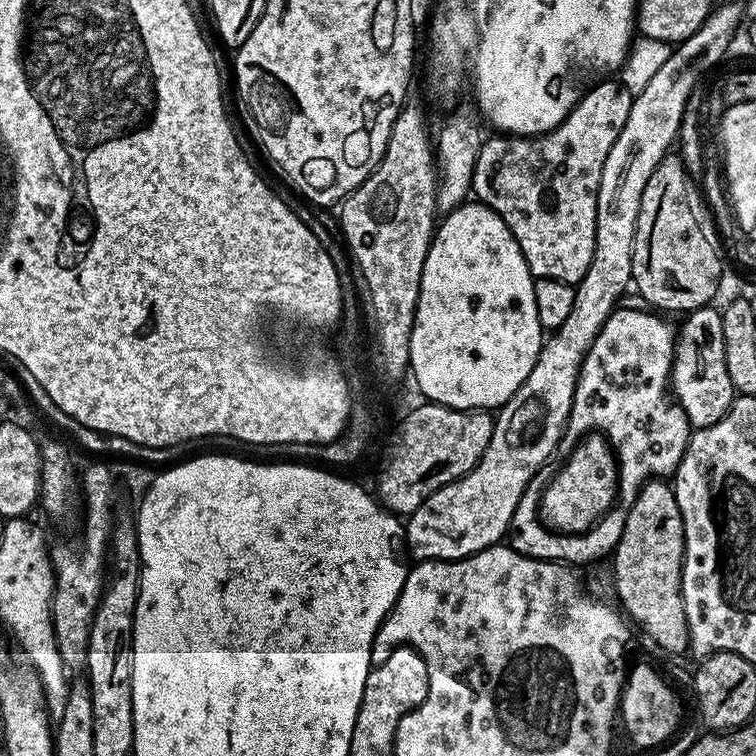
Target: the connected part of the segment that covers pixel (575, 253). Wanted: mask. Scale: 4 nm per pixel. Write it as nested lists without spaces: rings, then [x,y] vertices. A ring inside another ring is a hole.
[[[605,78],[593,83],[580,97],[570,114],[554,130],[543,136],[514,136],[492,134],[480,145],[478,162],[474,166],[472,192],[479,203],[494,210],[506,222],[510,234],[518,242],[533,277],[554,278],[573,286],[579,284],[594,258],[594,230],[596,229],[596,199],[602,182],[602,166],[606,154],[618,138],[626,118],[630,115],[632,95],[619,79]]]

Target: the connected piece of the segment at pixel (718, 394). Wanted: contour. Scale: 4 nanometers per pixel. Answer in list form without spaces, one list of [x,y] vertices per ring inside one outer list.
[[[716,306],[695,308],[683,317],[684,325],[678,328],[677,349],[696,349],[685,364],[683,355],[678,354],[672,359],[670,392],[678,401],[679,408],[684,411],[693,429],[714,426],[714,422],[718,422],[730,410],[732,401],[738,395],[736,387],[730,382],[730,374],[726,374],[726,352],[722,346],[720,313],[721,309]]]

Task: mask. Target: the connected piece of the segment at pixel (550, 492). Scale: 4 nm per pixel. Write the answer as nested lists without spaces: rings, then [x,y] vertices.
[[[594,420],[594,426],[586,426],[572,445],[556,448],[554,462],[560,467],[553,470],[549,480],[544,474],[537,474],[526,486],[512,516],[512,526],[542,524],[560,530],[560,536],[576,538],[585,536],[588,528],[594,527],[607,512],[619,513],[614,494],[621,494],[622,490],[614,490],[614,486],[620,486],[614,476],[614,464],[620,464],[620,448],[610,432]]]

